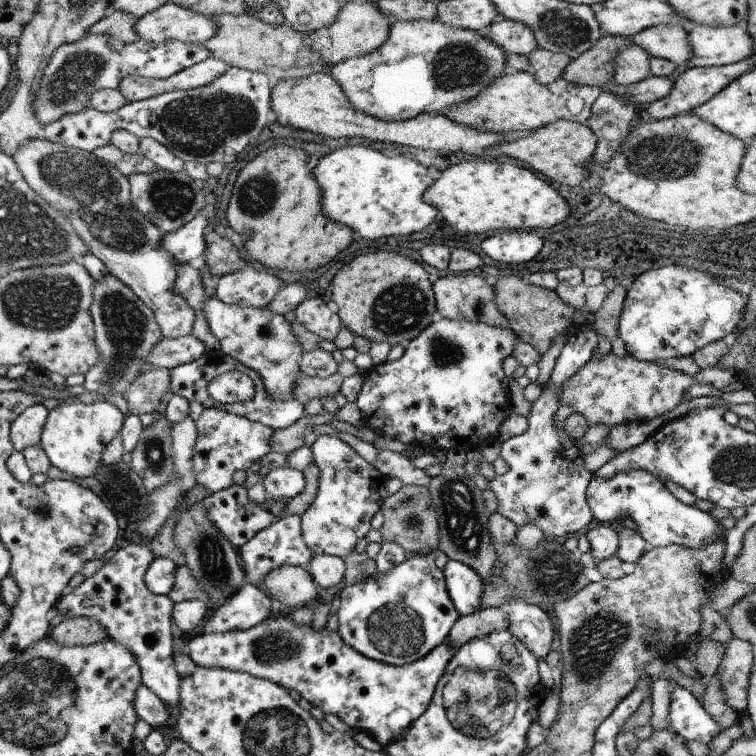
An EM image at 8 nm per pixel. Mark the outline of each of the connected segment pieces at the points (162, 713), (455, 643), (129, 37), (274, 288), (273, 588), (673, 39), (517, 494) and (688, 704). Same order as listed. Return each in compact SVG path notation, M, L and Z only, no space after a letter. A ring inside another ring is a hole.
M145 684L139 687L137 698L135 699L135 709L137 713L150 724L152 729L160 729L170 722L171 713L169 713L166 702L158 698L153 690L150 690Z
M503 606L486 607L474 614L459 617L450 629L446 641L458 650L473 638L480 638L496 631L509 631L509 616Z
M114 11L107 14L106 18L101 18L100 21L93 24L87 34L109 35L110 37L119 38L125 43L136 42L139 40L139 36L133 26L137 24L137 20L130 13Z
M251 266L237 268L219 275L215 296L229 305L266 308L285 283L267 270L255 270Z
M284 565L270 570L263 578L272 598L282 602L289 611L319 601L316 582L306 567Z
M666 23L646 27L630 40L642 47L650 57L660 57L682 66L691 57L687 34L682 26Z
M592 329L587 331L575 331L570 336L568 342L562 348L560 356L555 361L554 369L548 383L550 387L544 387L540 397L532 403L531 413L528 416L529 429L524 434L516 435L510 440L501 443L504 448L505 459L510 463L508 472L503 475L496 475L488 484L489 488L494 491L497 496L499 505L497 511L509 518L518 529L526 523L533 523L542 528L545 537L548 539L556 539L558 536L566 536L566 534L574 534L574 532L582 532L592 520L594 515L588 506L585 494L588 483L594 476L586 468L584 455L580 451L578 442L573 441L564 431L563 425L560 430L554 428L552 424L552 416L560 407L557 394L561 391L561 384L571 374L575 373L591 356L598 345L597 332Z
M673 679L668 682L671 685L670 730L682 740L700 741L708 745L708 742L722 730L694 694Z

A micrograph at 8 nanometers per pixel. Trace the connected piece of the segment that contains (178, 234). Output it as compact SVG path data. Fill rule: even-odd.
M203 212L180 229L165 233L161 238L161 247L171 253L177 266L188 265L190 260L205 254L206 241L204 230L210 223L210 215Z

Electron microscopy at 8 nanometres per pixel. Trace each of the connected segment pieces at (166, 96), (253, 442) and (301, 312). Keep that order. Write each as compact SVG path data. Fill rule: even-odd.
M230 67L221 77L216 78L209 85L195 89L170 91L141 101L132 101L110 112L102 112L90 106L75 113L63 114L53 123L44 126L43 138L51 143L71 149L92 152L98 147L108 145L112 141L112 134L118 129L126 129L132 134L142 137L152 137L182 159L185 163L194 161L207 165L209 162L234 162L238 154L252 142L258 140L260 132L266 126L266 116L270 112L270 86L267 74Z
M207 408L197 424L197 439L193 456L193 469L197 484L202 484L211 494L232 486L236 470L247 470L271 451L270 437L274 430L262 423L217 409Z
M320 298L304 299L294 309L294 314L296 314L296 323L305 326L322 340L333 341L344 328L340 317Z

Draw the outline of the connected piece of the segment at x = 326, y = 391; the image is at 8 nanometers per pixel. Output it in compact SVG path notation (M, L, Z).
M301 372L295 386L295 397L303 405L312 400L332 399L340 392L344 378L340 373L334 373L328 378L309 377Z

